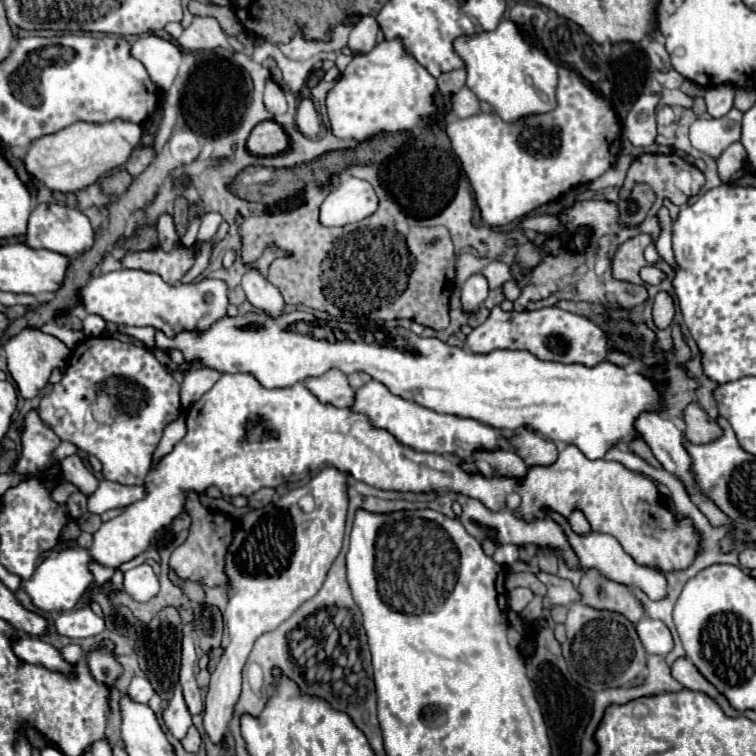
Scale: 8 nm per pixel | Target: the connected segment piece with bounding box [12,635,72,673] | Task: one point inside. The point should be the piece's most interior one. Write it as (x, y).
(31, 650)

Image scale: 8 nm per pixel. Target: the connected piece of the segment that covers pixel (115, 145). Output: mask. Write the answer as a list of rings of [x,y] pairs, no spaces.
[[[114,119],[110,123],[88,123],[78,121],[62,131],[38,137],[30,143],[28,153],[24,155],[24,167],[30,175],[42,181],[50,191],[76,193],[94,185],[108,171],[122,167],[130,161],[132,149],[140,145],[142,127],[130,121]]]

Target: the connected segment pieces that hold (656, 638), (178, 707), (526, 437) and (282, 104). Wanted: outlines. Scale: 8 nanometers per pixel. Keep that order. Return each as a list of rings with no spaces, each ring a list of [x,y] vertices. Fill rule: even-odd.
[[[642,617],[636,623],[636,633],[638,633],[638,637],[640,637],[646,653],[666,655],[674,647],[672,635],[670,635],[668,627],[662,621],[654,621],[650,617]]]
[[[182,689],[174,691],[174,697],[168,701],[168,707],[162,713],[162,719],[168,727],[168,731],[176,737],[176,739],[184,739],[188,727],[192,725],[192,715],[184,703],[182,697]]]
[[[528,429],[514,431],[510,437],[510,447],[526,461],[526,465],[550,465],[558,457],[556,445],[552,441]]]
[[[268,79],[268,81],[266,81],[264,105],[266,105],[268,113],[272,113],[272,115],[282,115],[282,113],[286,113],[286,109],[288,109],[284,91],[282,91],[282,87],[280,87],[274,79]]]

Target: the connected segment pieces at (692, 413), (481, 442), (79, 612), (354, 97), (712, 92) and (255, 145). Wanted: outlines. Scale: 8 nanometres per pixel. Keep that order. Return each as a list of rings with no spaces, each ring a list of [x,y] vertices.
[[[690,403],[686,407],[684,421],[686,421],[684,437],[690,443],[712,443],[724,433],[722,427],[716,421],[712,421],[704,409],[698,407],[698,403]]]
[[[370,381],[368,385],[356,391],[356,403],[352,407],[356,413],[364,413],[376,427],[388,429],[400,443],[416,449],[416,451],[430,451],[430,453],[454,453],[454,439],[460,439],[470,445],[478,445],[484,451],[494,451],[500,447],[498,433],[476,419],[458,417],[458,415],[442,415],[432,413],[432,409],[424,409],[412,401],[404,401],[402,397],[392,395],[380,381]]]
[[[86,607],[58,615],[54,619],[54,627],[60,635],[66,635],[70,639],[82,639],[100,635],[104,631],[104,619],[95,613],[89,613],[89,607]]]
[[[382,41],[370,53],[354,55],[326,95],[326,111],[334,137],[364,143],[380,133],[414,131],[420,121],[436,117],[436,79],[408,53],[400,41]]]
[[[716,85],[706,91],[704,101],[708,107],[708,113],[712,117],[722,117],[732,109],[734,103],[734,85]]]
[[[262,121],[252,129],[246,147],[252,155],[274,157],[290,149],[290,139],[276,121]]]

